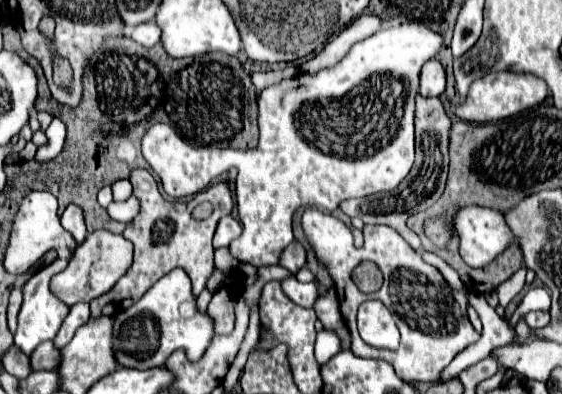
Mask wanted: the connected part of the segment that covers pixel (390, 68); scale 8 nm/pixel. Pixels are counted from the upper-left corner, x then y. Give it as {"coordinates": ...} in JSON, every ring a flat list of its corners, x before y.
{"coordinates":[[380,16,383,23,377,33,355,43,349,55,345,55,335,67,313,77,295,75,293,79,267,87,259,93,261,137,257,147,239,151,230,147,191,145,187,138,182,138,164,122,153,125,143,137,143,157,159,175,165,193,171,197,195,195,207,188,223,171,237,167,239,173,235,181,235,195,243,233,229,245,229,251,241,263,251,263,257,267,277,265,281,251,293,241,291,219,299,207,315,207,331,213,341,201,393,191,407,177,415,155,413,121,421,67,437,57,443,47,443,37,414,19,397,24]]}

